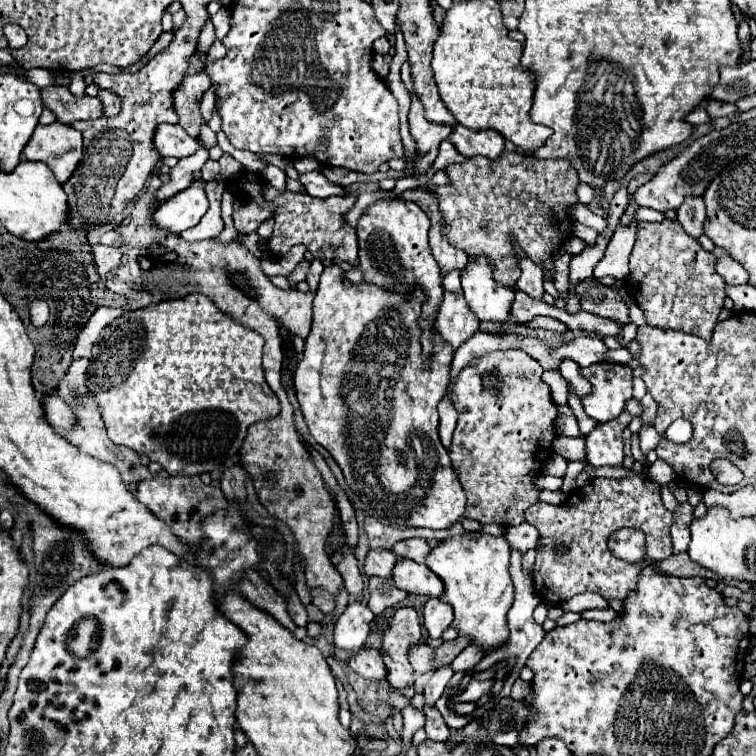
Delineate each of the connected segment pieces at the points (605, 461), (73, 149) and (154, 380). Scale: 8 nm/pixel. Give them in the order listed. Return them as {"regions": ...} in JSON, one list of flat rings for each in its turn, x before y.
{"regions":[[[622,413,616,419,606,423,598,423,586,435,586,461,592,467,622,467,624,459,624,443,622,431,630,423,630,413]],[[58,121,38,125,22,153,28,161,46,163,58,183,66,183,82,159,82,133]],[[190,293,182,299,168,299,168,301,148,305,144,309,128,311,128,313,120,315,118,319,114,319,110,325,106,325,92,347,92,357,90,357,90,365,86,371,86,385,88,385,88,391,92,393,94,401,100,407,102,421,108,429,108,437,116,445,126,445,140,455,148,455,150,461,160,463,170,475,182,475,182,477,200,475,200,473,214,471,216,467,224,467,230,459,238,457,242,441,246,437,246,429,252,423,272,419,280,413,278,397,274,395,274,391,268,387,268,383,264,379,262,345,264,345,264,339,256,331,250,331,248,327,240,327,240,323,234,323,226,313,218,311,218,307,214,307,214,303,210,303,210,299,206,299,202,293]]]}

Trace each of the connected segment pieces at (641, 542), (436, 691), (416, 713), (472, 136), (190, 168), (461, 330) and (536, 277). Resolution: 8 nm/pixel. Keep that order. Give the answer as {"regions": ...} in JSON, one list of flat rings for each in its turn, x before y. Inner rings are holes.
{"regions":[[[620,529,608,539,608,549,628,563,642,563,646,559,646,535,640,529]],[[450,665,438,667,438,669,432,673,430,681,428,681,426,687,424,687,424,697,426,697,426,703,428,703,428,705,434,705,434,703,440,699,440,695,444,693,444,687,446,687,446,683,450,681,452,675,454,675,454,671,452,671]],[[408,705,408,707,402,709,402,717,404,717,402,743,404,743,404,749,408,749,408,747,410,747,410,735,412,735,416,729,424,727,424,723,426,723,424,717,426,717,426,715,424,715,422,709,414,709,412,705]],[[456,125,448,139,466,157,484,155,488,159,496,159,502,153,502,149,504,149,504,137,498,131,494,131,494,129,474,131,474,129]],[[200,147,194,155,186,157,186,159,180,159,176,163,176,167,170,169,170,181,168,183,162,183,162,187,156,191,154,195,154,205,160,205,164,201,168,201,170,197,174,197,176,193,184,191,186,187,190,187,192,183,192,173,194,171,200,171,202,165,208,161,208,149]],[[444,291,442,303,438,305,438,315,434,327,440,331,440,335,458,349,462,343,466,343,476,331,478,331,478,317,472,313,470,305,462,295]],[[514,245,514,255,518,259,518,267,522,271,520,279,516,281,516,287,520,291,526,291,528,295,534,295,536,299,542,297,544,293,544,287,542,287,542,269,530,259,526,257,526,253,520,249,520,245]]]}

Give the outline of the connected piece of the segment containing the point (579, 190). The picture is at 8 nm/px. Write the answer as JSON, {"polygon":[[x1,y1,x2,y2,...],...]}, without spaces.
{"polygon":[[580,181,578,187,576,187,576,195,578,195,578,201,582,201,586,205,586,203,590,203,594,199,594,189,588,183]]}

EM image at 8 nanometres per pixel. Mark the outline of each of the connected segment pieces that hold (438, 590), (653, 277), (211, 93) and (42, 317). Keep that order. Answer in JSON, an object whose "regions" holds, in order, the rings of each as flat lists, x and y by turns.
{"regions":[[[398,559,396,567,392,569,392,579,396,587,406,593,428,595,428,597,442,595,442,581,424,563]],[[664,219,662,223,638,223,636,243,630,253,630,273,624,279,626,293,644,311,648,325,684,331,684,333,698,335,708,341,708,339,712,339,712,333,718,323,718,315,724,307,724,297,726,297,726,291,724,291,726,283,714,271,714,259,716,259,716,255,704,251,694,237,686,235,686,231,682,231,678,221]],[[210,86,210,89,208,89,206,93,204,93,202,101,200,103,200,111,205,122,208,122,213,114,216,101,215,91,216,88]],[[42,299,30,305,30,321,34,327,42,327,48,321,50,314,48,303]]]}

